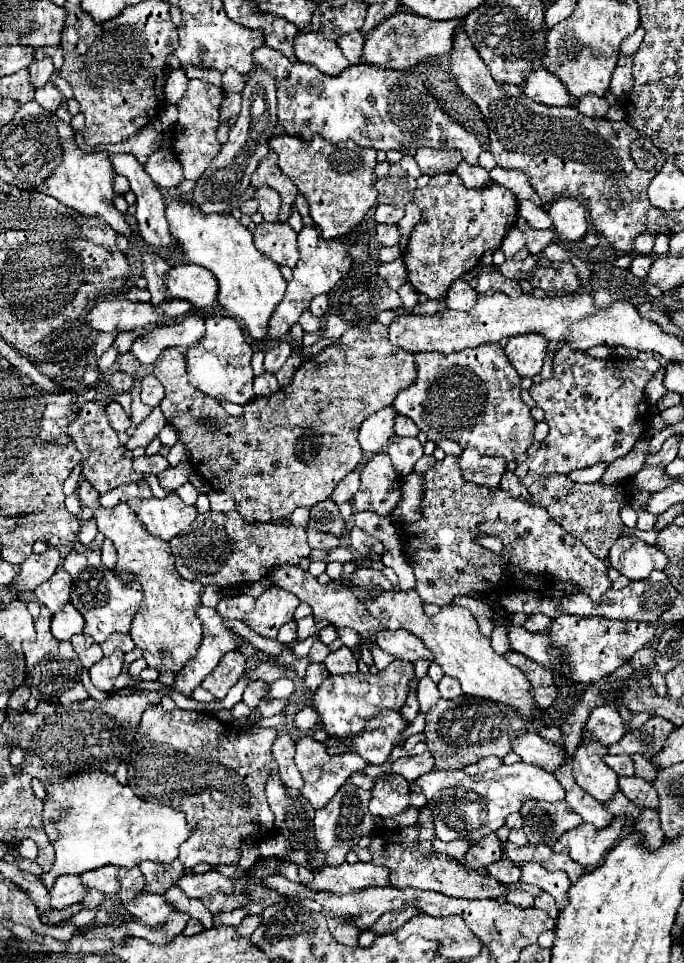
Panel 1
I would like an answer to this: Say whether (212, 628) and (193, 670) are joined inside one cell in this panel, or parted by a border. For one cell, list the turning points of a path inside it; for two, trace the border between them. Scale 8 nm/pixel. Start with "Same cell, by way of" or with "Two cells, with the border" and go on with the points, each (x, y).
Same cell, by way of (222, 635)

